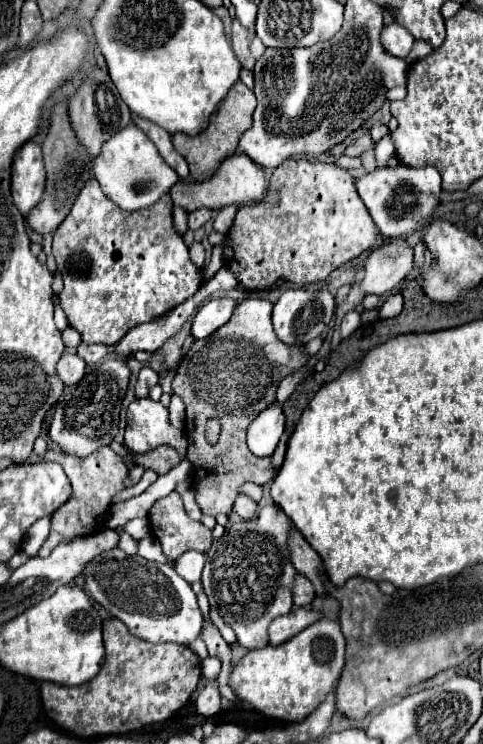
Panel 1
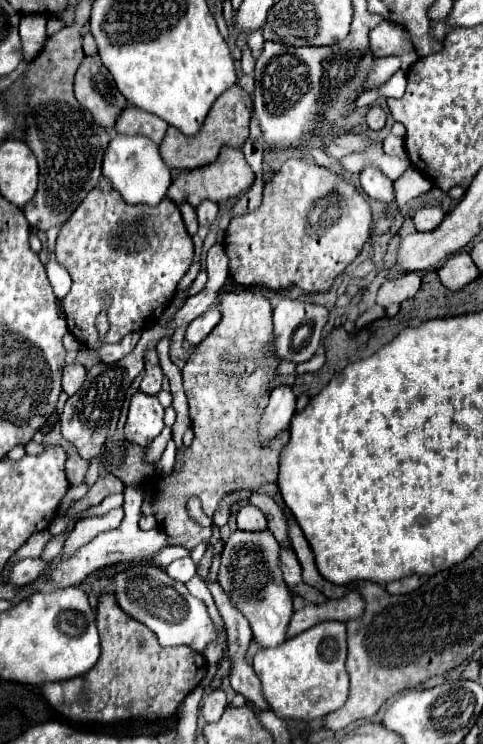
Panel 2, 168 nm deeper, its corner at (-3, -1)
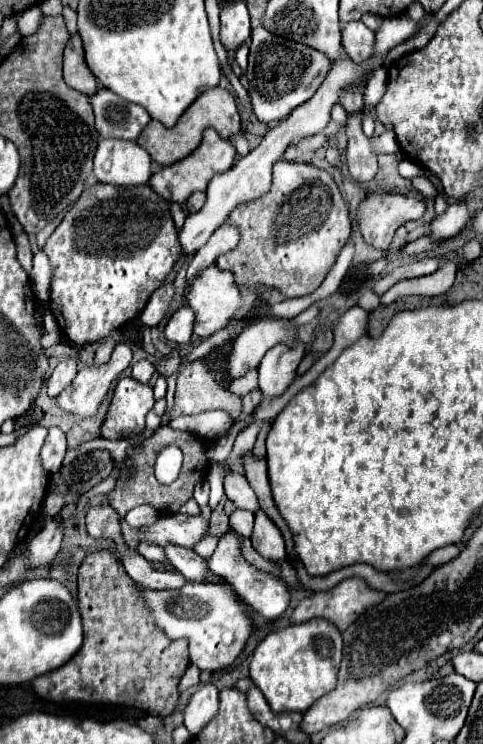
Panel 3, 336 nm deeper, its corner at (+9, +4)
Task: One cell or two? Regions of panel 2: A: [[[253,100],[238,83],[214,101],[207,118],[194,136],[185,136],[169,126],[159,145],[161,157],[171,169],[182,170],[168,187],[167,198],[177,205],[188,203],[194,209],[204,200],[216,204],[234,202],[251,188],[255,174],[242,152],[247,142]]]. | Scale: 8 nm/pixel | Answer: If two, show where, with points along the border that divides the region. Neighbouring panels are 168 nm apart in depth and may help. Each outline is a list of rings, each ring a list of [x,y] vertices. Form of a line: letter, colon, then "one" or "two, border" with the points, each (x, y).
A: two, border (241, 148), (225, 144), (210, 163), (182, 171)

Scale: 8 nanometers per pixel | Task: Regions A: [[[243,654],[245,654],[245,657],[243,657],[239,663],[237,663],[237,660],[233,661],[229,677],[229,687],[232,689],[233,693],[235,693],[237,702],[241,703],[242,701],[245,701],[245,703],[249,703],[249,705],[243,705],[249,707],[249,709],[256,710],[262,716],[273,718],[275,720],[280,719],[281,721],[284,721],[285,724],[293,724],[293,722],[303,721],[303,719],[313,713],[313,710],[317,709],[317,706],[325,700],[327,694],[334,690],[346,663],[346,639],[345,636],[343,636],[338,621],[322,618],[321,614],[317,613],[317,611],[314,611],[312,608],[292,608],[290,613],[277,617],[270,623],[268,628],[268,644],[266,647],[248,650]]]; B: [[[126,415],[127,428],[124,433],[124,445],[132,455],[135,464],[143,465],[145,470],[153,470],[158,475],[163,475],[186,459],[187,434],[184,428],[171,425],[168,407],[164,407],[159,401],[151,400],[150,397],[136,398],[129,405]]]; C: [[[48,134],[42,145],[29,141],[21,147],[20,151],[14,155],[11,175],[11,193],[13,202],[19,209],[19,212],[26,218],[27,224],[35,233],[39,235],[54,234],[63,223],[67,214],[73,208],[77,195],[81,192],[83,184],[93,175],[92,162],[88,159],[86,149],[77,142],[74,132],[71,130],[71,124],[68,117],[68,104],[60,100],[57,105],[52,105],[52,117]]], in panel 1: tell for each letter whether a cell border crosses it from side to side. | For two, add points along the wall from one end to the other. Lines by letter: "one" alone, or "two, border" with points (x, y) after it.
A: two, border (321, 618), (276, 646), (267, 644)
B: two, border (184, 453), (169, 444), (161, 444), (146, 452), (131, 454)
C: two, border (42, 145), (45, 169), (44, 193), (41, 200), (28, 213), (27, 218)

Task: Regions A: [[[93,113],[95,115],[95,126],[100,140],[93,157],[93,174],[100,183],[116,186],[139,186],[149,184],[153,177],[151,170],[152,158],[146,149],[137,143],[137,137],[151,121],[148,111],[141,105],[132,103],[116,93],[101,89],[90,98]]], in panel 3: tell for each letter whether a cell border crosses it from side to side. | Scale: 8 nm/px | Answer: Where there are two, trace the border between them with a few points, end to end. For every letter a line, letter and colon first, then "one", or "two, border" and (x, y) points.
A: two, border (100, 138), (117, 137), (136, 140)

